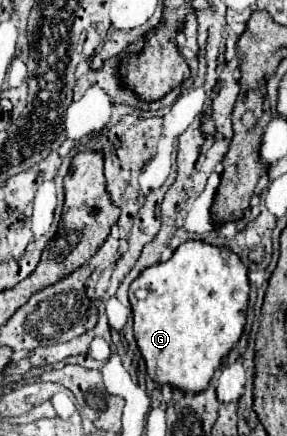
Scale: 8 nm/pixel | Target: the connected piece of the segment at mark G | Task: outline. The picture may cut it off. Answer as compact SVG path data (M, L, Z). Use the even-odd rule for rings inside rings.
M187 239L169 261L147 267L129 287L135 339L149 377L181 391L207 389L221 359L239 341L249 303L247 265L229 247Z

